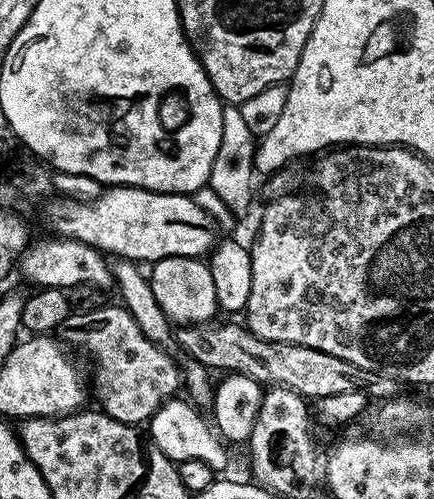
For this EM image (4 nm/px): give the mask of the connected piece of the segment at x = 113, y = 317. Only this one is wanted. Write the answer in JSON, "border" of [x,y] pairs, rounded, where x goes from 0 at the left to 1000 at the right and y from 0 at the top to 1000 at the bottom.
{"border":[[[256,605],[240,607],[235,617],[226,617],[224,621],[205,621],[203,625],[166,625],[159,637],[150,637],[150,645],[141,645],[136,657],[131,659],[131,673],[138,683],[147,691],[161,693],[166,699],[184,697],[187,703],[194,705],[196,711],[210,719],[210,729],[219,735],[219,786],[214,778],[214,794],[228,800],[226,816],[235,820],[235,824],[247,826],[260,838],[270,838],[270,846],[288,846],[290,850],[309,850],[313,854],[329,854],[346,844],[348,832],[364,822],[371,812],[382,802],[396,800],[406,792],[403,786],[415,784],[417,778],[417,737],[408,727],[403,729],[403,721],[394,715],[396,707],[387,703],[387,699],[366,695],[364,689],[355,689],[334,673],[329,663],[325,661],[325,653],[316,653],[316,637],[306,637],[306,629],[297,619],[276,613],[272,607],[256,609]]]}

